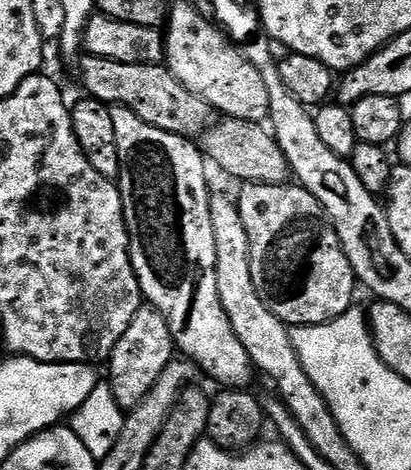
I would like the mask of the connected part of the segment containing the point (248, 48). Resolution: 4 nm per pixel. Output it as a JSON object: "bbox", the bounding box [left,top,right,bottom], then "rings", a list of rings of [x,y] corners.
{"bbox":[241,33,385,267],"rings":[[[263,33],[256,36],[253,42],[244,44],[241,50],[248,62],[259,71],[267,87],[270,103],[268,118],[273,123],[273,137],[279,144],[282,158],[287,162],[290,172],[295,173],[295,179],[306,190],[306,194],[312,198],[314,196],[327,209],[335,225],[334,234],[339,237],[349,263],[360,267],[367,259],[367,234],[370,230],[367,219],[376,217],[381,221],[385,215],[384,206],[380,206],[380,200],[365,189],[350,160],[338,156],[322,141],[314,116],[310,116],[310,110],[288,90],[282,66],[277,63],[271,46],[271,37]]]}

